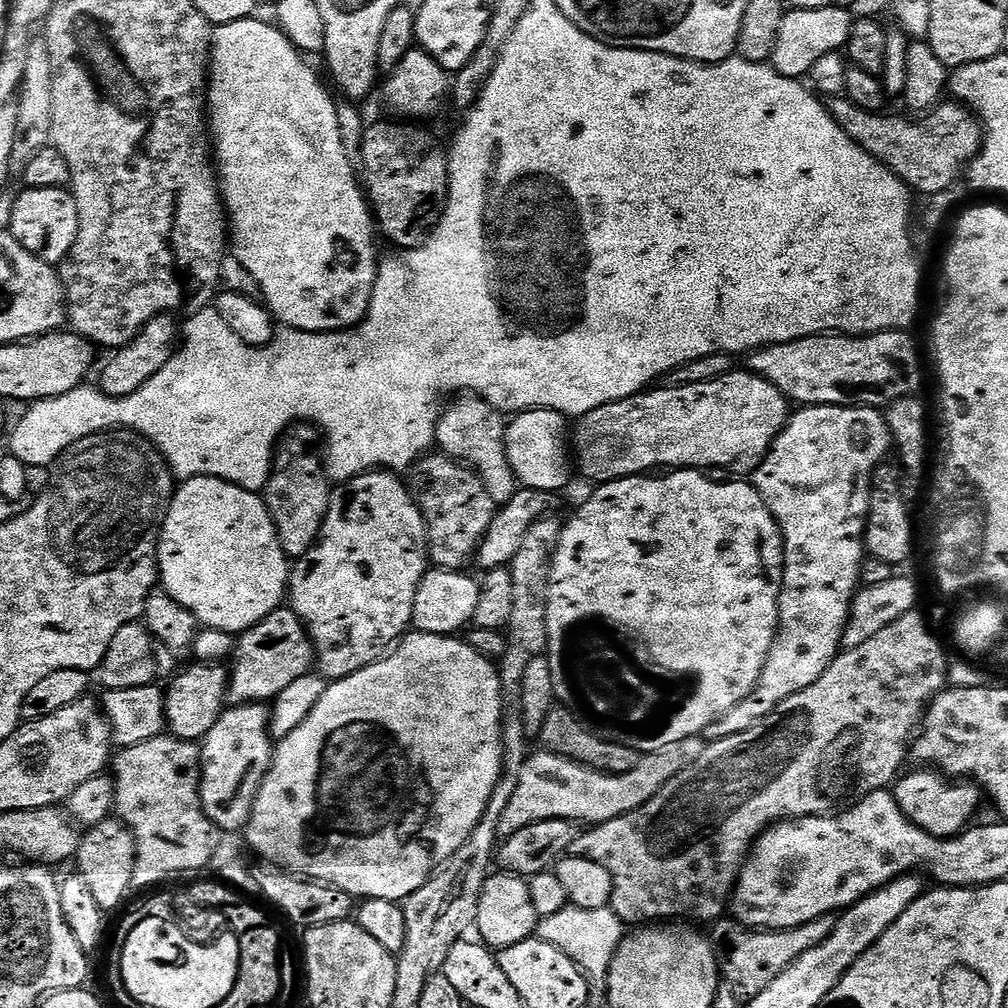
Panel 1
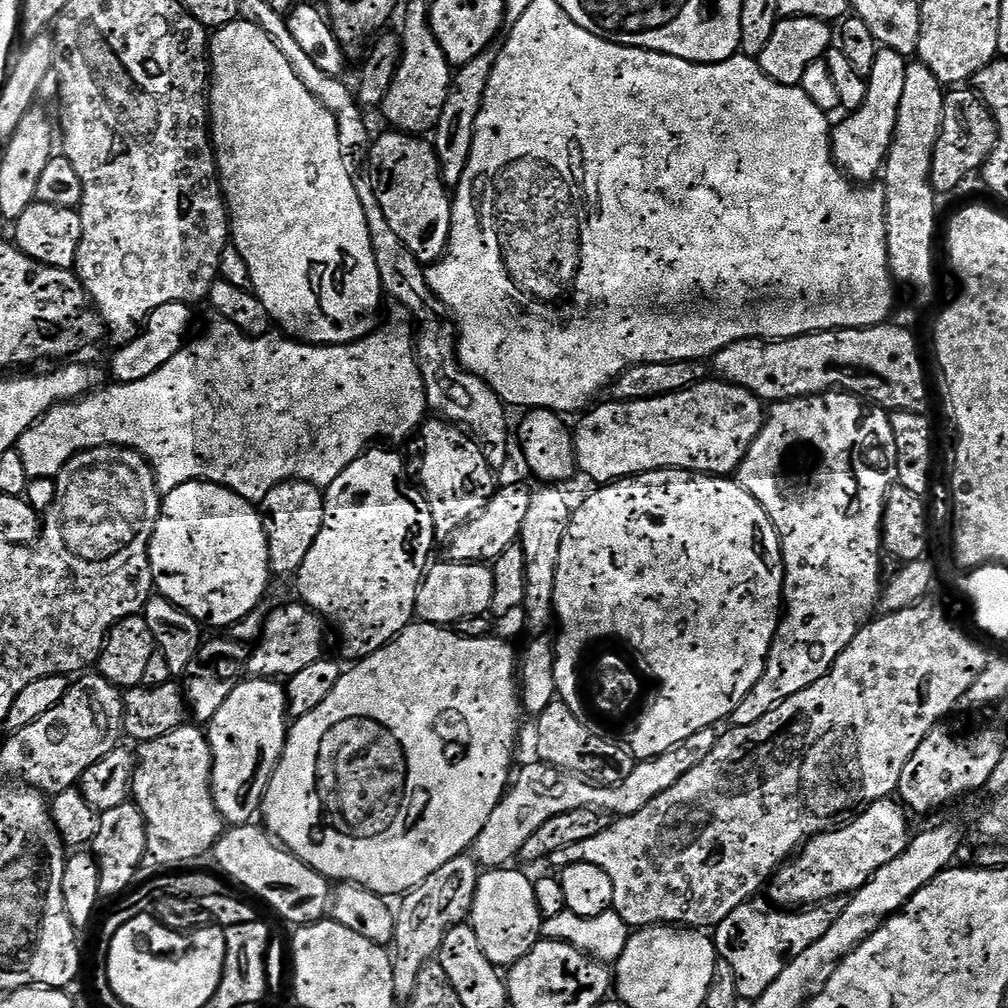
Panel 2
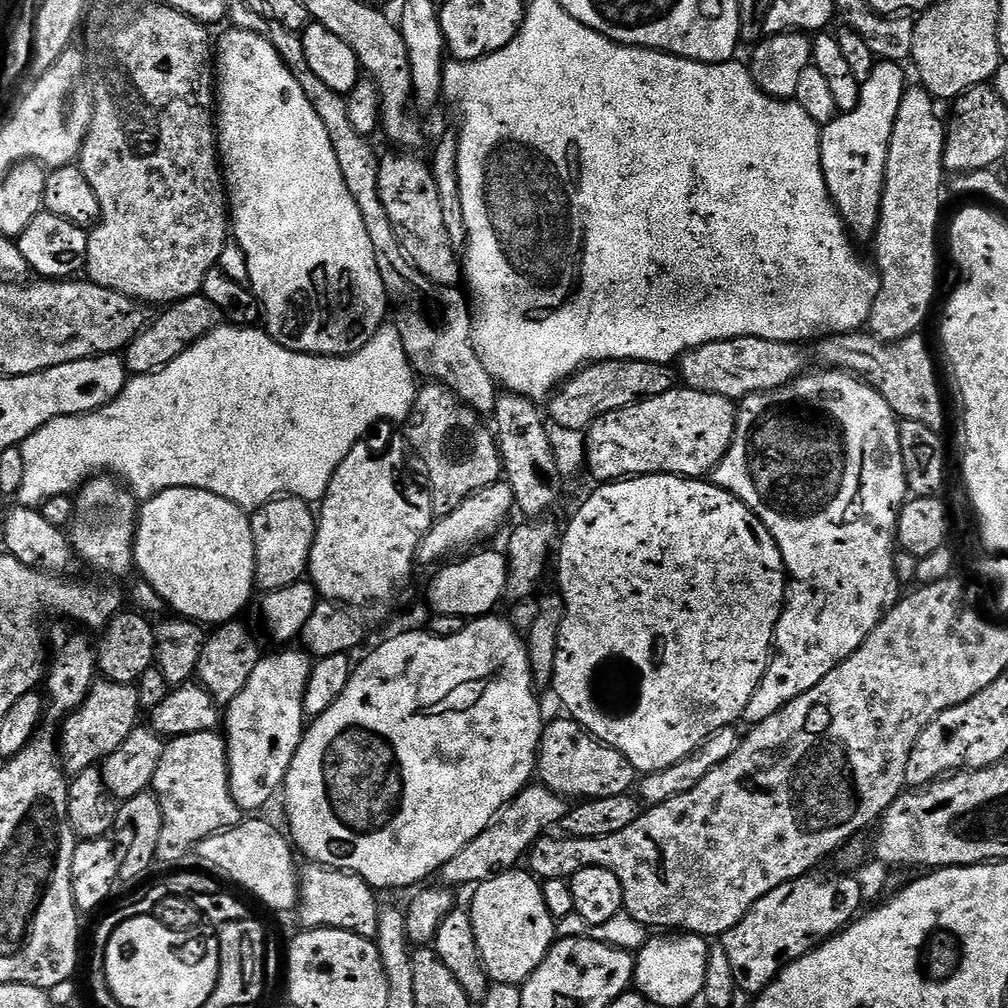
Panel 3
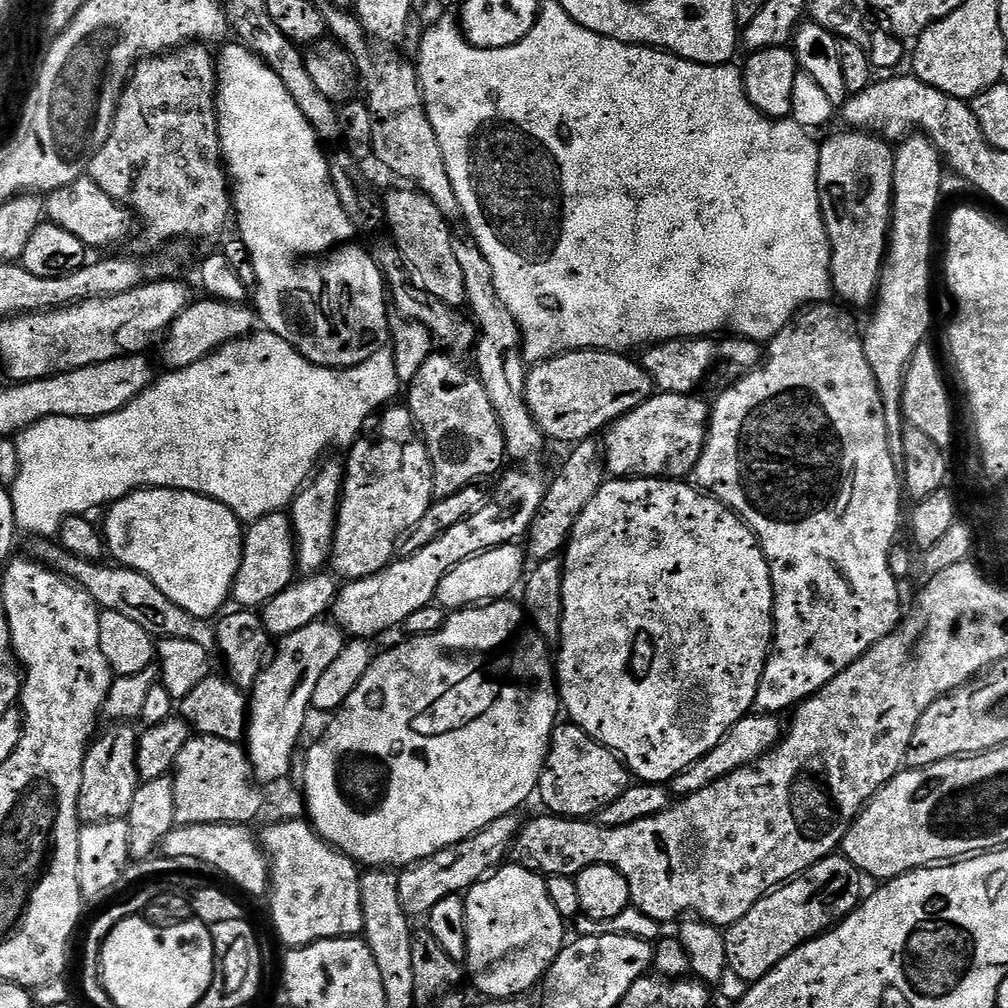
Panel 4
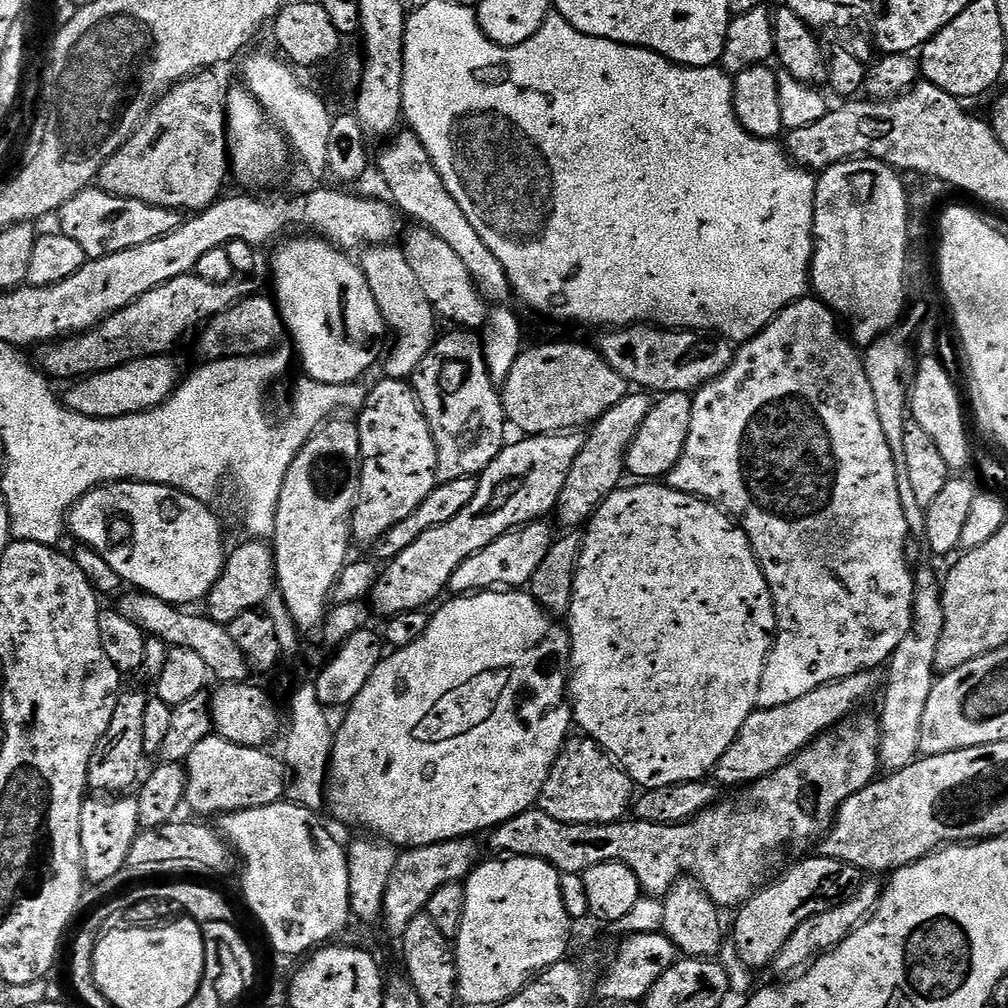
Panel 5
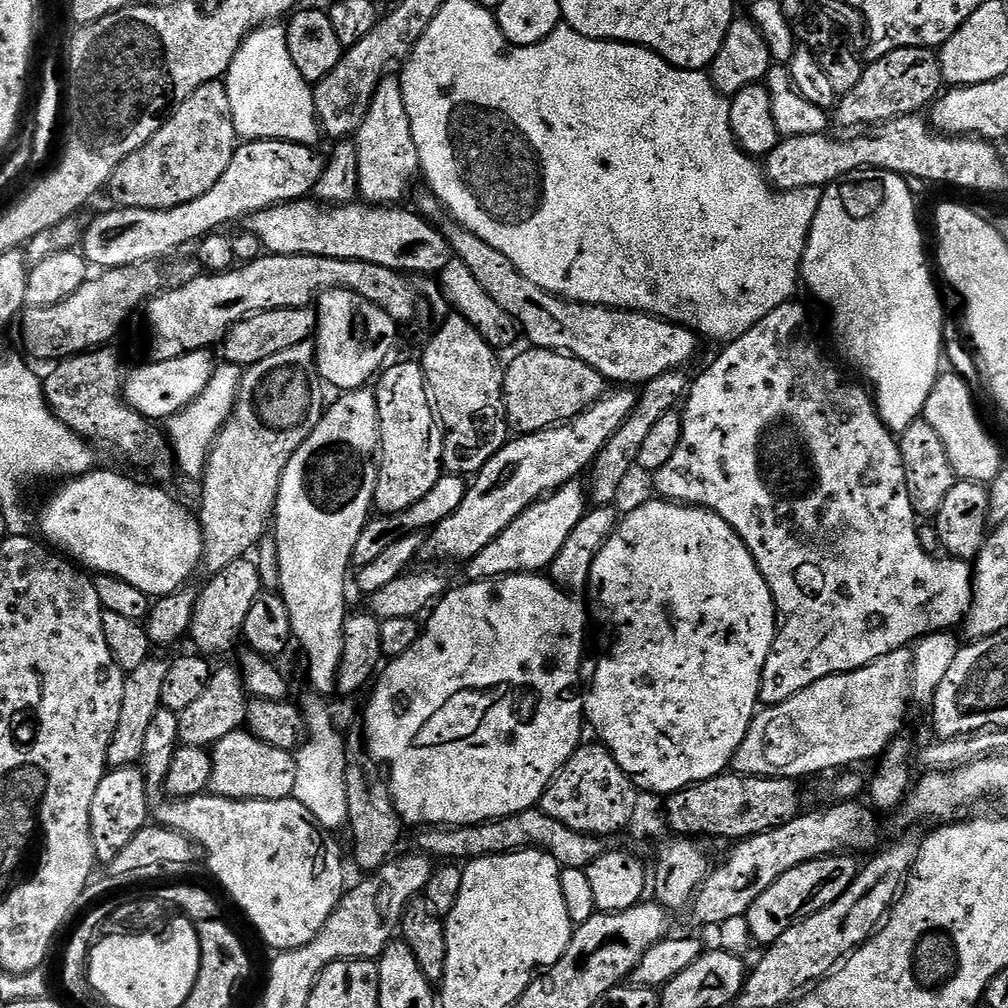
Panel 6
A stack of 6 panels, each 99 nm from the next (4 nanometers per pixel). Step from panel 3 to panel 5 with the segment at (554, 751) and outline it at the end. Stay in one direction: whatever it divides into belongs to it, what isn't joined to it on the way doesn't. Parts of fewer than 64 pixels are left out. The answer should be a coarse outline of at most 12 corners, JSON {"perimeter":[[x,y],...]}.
{"perimeter":[[564,741],[538,801],[567,824],[615,824],[634,785],[598,742]]}

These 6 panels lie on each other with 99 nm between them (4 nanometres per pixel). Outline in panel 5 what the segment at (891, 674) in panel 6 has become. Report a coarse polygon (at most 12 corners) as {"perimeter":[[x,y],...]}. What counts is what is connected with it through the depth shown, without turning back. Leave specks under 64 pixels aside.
{"perimeter":[[872,670],[752,712],[710,773],[736,788],[769,776],[847,721]]}

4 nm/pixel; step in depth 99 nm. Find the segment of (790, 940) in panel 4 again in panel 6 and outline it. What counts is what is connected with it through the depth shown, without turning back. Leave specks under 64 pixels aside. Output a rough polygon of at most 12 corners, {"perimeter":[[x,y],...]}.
{"perimeter":[[852,854],[786,870],[747,919],[760,946],[833,904],[856,881]]}

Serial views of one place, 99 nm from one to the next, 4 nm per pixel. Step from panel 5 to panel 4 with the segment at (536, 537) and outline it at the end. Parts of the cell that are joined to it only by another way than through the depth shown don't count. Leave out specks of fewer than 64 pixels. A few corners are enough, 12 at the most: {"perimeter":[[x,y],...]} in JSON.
{"perimeter":[[503,544],[458,562],[438,582],[444,610],[511,597],[525,549]]}

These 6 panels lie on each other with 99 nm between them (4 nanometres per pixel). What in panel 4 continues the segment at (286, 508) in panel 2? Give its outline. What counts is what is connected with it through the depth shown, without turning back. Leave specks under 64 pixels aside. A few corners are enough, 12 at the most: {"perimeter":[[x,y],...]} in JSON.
{"perimeter":[[287,511],[251,521],[231,603],[263,609],[297,576]]}

